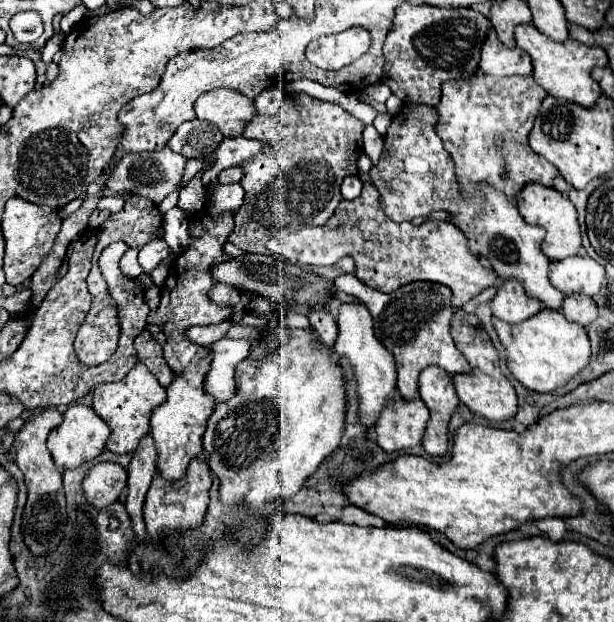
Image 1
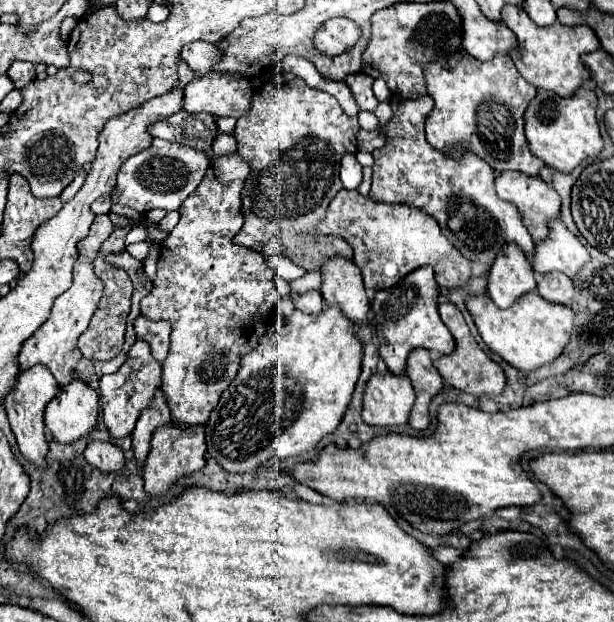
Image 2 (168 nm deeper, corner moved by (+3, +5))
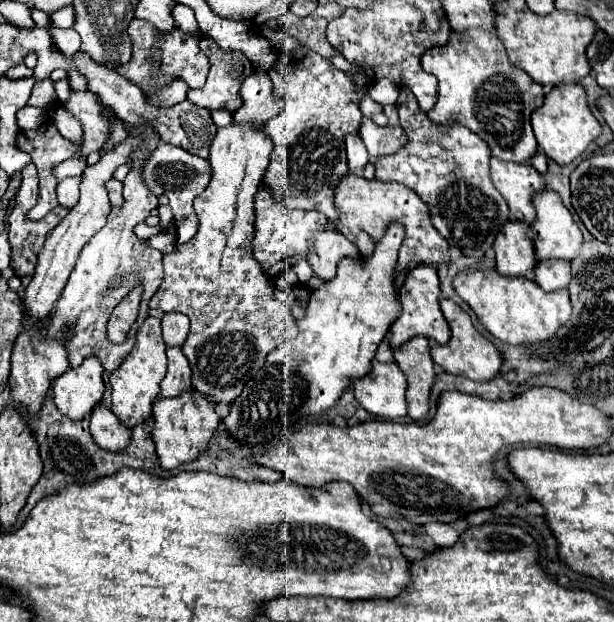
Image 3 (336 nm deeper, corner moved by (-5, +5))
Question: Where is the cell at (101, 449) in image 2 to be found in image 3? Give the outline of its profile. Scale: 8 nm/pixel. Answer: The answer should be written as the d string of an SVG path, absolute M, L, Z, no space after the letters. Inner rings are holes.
M104 402L92 410L90 432L98 446L104 450L118 452L124 450L124 446L130 442L130 428L126 428Z

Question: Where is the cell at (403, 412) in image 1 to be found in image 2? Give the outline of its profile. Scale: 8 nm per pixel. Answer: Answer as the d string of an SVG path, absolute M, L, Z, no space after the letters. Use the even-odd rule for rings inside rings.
M374 374L364 390L362 420L368 426L380 426L380 428L404 426L408 424L414 400L416 394L406 376L396 378L394 374L386 376Z

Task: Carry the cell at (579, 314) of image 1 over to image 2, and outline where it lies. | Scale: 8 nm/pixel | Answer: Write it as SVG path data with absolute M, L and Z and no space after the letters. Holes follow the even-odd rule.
M544 274L542 282L538 278L538 294L548 302L568 306L576 298L576 288L564 274Z

